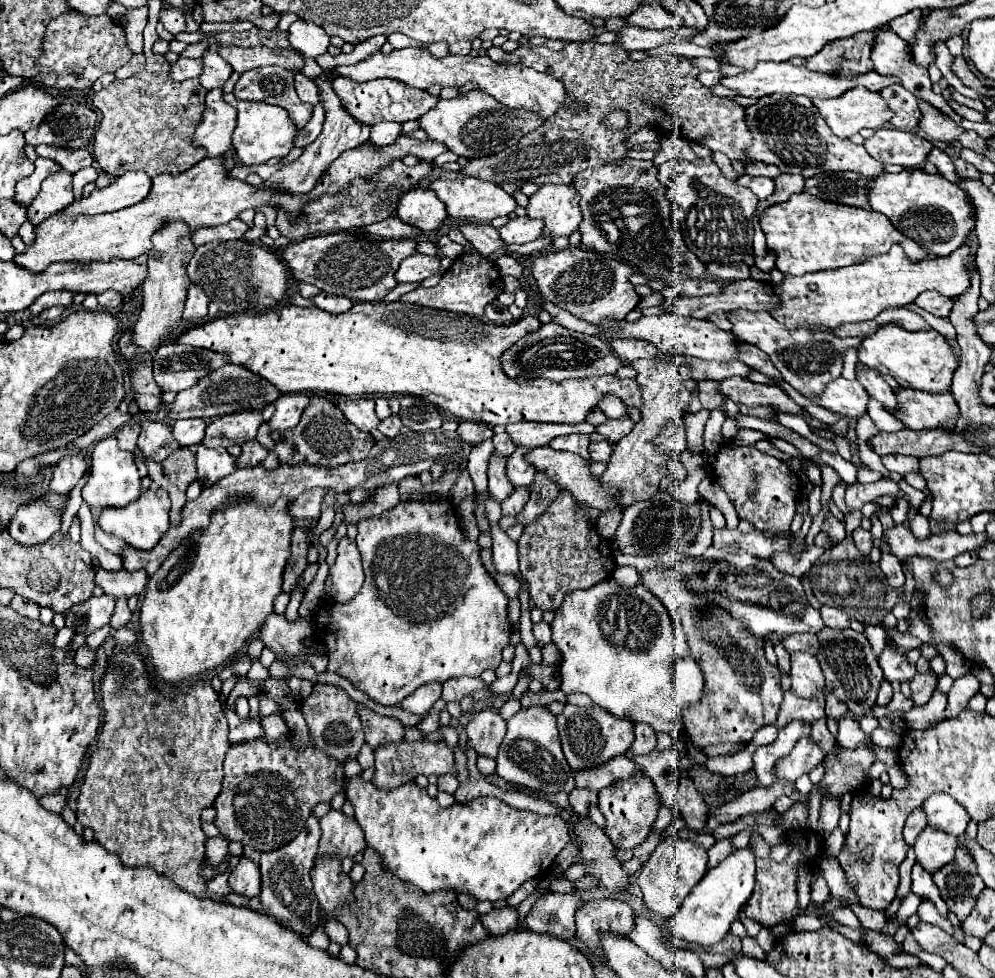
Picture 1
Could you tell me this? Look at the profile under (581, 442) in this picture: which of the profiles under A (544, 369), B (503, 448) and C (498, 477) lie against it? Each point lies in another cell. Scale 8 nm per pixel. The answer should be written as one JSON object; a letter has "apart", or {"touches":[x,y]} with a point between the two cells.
{"A":"apart","B":"apart","C":"apart"}

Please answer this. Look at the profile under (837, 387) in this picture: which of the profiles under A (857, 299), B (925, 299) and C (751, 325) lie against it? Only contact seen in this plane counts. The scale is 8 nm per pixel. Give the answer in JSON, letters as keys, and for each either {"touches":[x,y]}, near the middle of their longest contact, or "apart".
{"A":"apart","B":"apart","C":{"touches":[825,388]}}

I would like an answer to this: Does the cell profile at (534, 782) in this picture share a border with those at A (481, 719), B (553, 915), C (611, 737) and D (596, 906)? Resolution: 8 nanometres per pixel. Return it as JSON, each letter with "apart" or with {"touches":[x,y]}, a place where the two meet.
{"A":{"touches":[503,739]},"B":"apart","C":{"touches":[561,746]},"D":"apart"}

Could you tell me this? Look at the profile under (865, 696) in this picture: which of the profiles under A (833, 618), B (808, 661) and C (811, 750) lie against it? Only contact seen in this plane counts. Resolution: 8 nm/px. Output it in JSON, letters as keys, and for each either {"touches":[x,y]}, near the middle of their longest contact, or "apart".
{"A":{"touches":[836,627]},"B":{"touches":[821,668]},"C":"apart"}

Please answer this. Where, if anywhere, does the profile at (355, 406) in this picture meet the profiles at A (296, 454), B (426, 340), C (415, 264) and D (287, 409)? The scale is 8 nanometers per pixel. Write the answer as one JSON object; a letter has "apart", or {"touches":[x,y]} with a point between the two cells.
{"A":{"touches":[348,419]},"B":{"touches":[354,397]},"C":"apart","D":"apart"}

